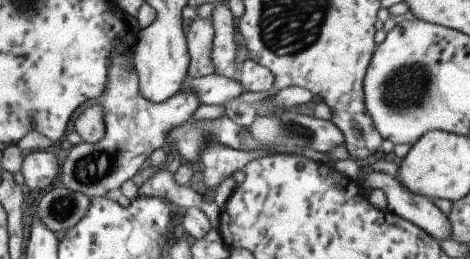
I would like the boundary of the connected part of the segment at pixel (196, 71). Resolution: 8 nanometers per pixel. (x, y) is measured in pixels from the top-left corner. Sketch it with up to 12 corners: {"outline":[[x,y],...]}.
{"outline":[[195,18],[185,33],[188,77],[216,72],[212,19]]}

